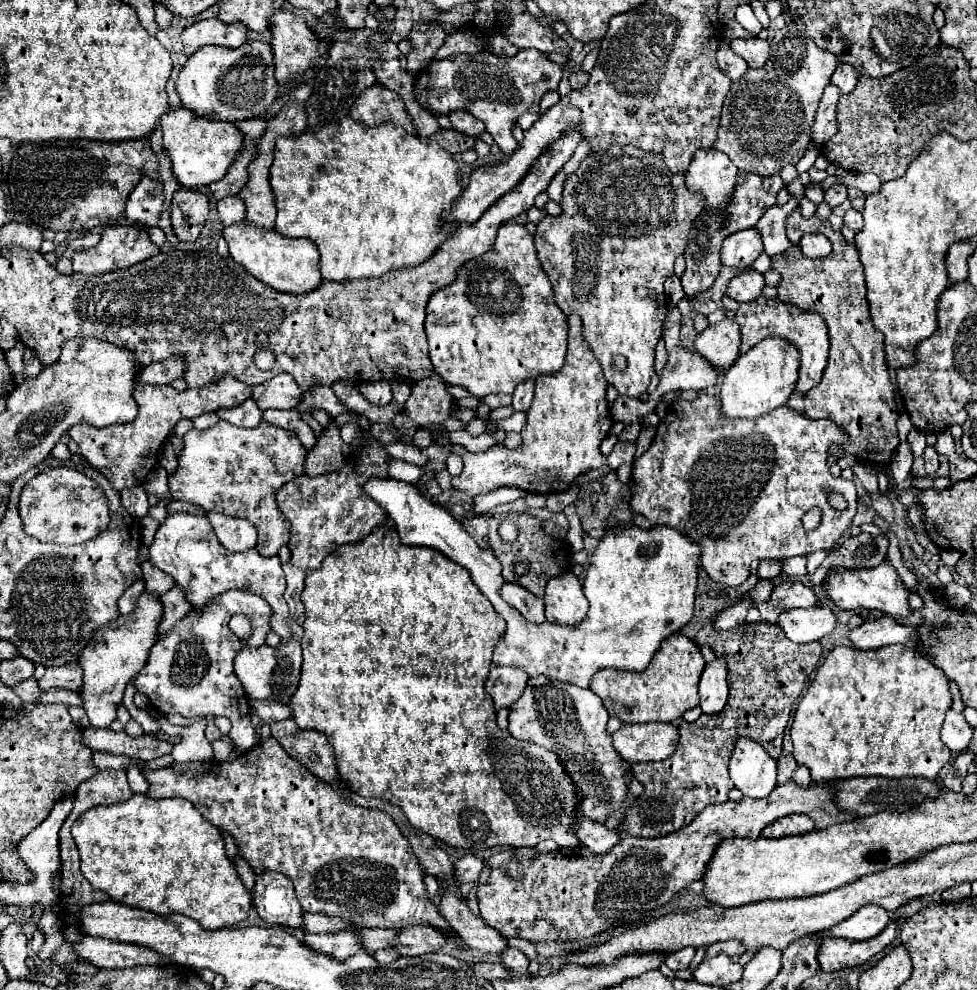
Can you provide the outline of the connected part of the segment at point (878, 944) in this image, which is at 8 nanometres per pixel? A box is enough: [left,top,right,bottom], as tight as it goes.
[819,919,899,971]

